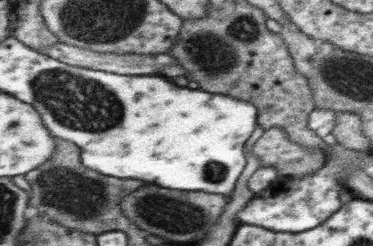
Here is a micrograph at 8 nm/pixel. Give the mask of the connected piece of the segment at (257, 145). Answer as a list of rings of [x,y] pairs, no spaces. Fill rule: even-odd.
[[[278,126],[269,127],[262,132],[262,135],[260,135],[252,145],[252,153],[260,159],[261,166],[274,167],[277,171],[277,175],[292,175],[298,178],[322,168],[324,161],[324,155],[318,150],[310,150],[289,141],[282,127]]]

